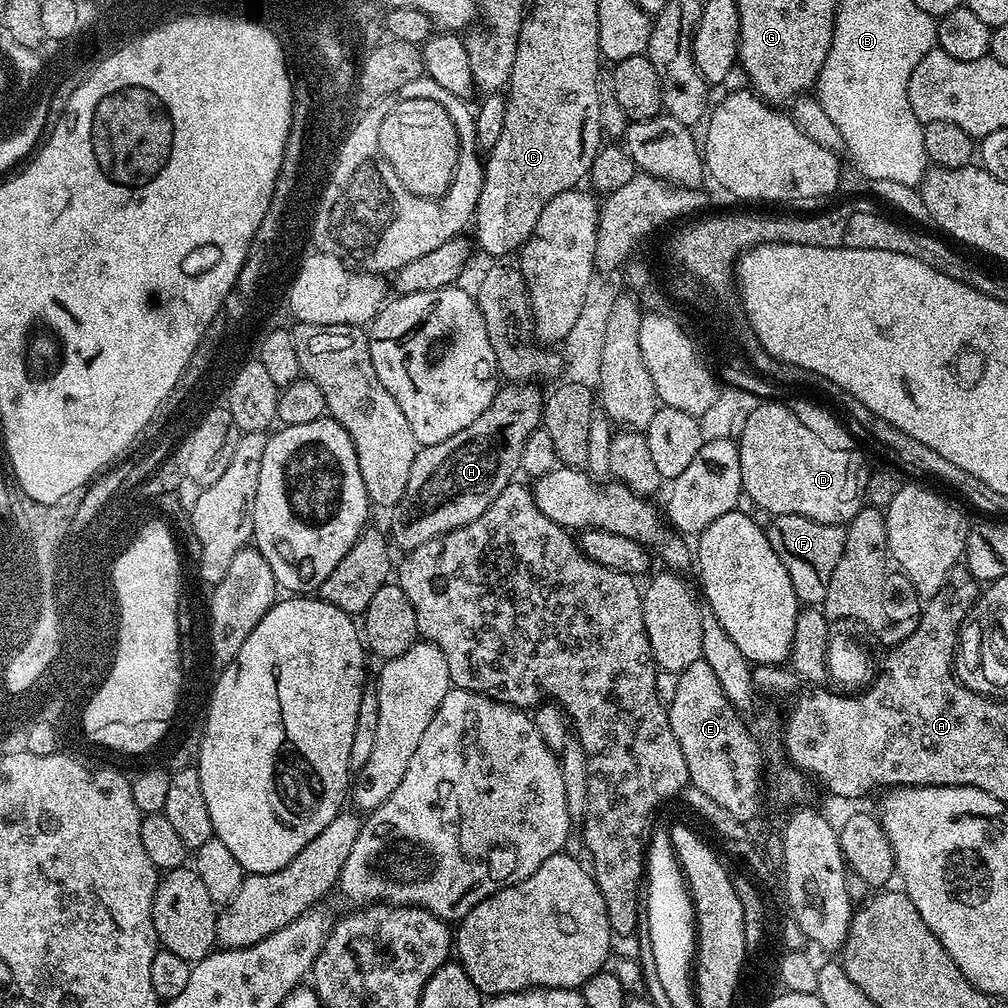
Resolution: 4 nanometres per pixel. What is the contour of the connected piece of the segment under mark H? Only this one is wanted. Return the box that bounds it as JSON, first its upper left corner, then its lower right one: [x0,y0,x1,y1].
[390,382,545,553]

